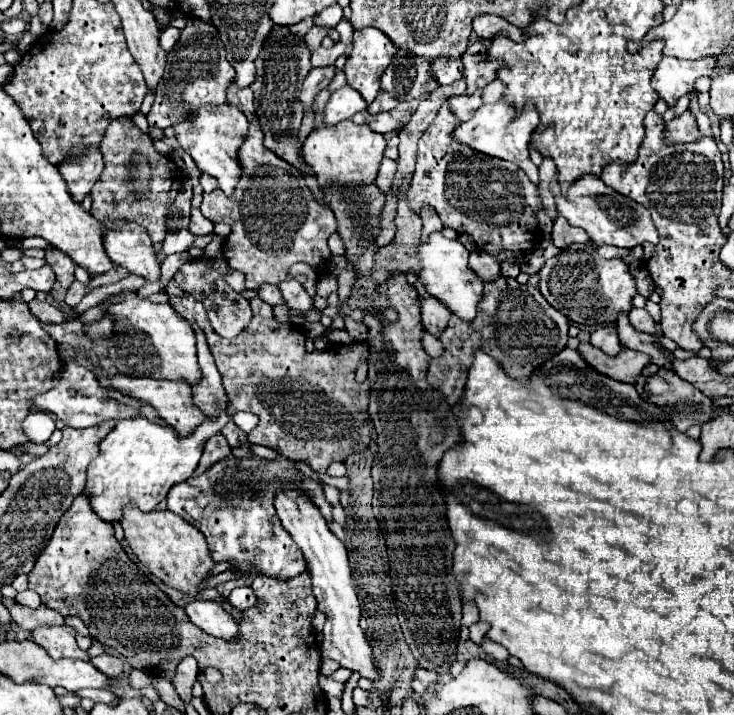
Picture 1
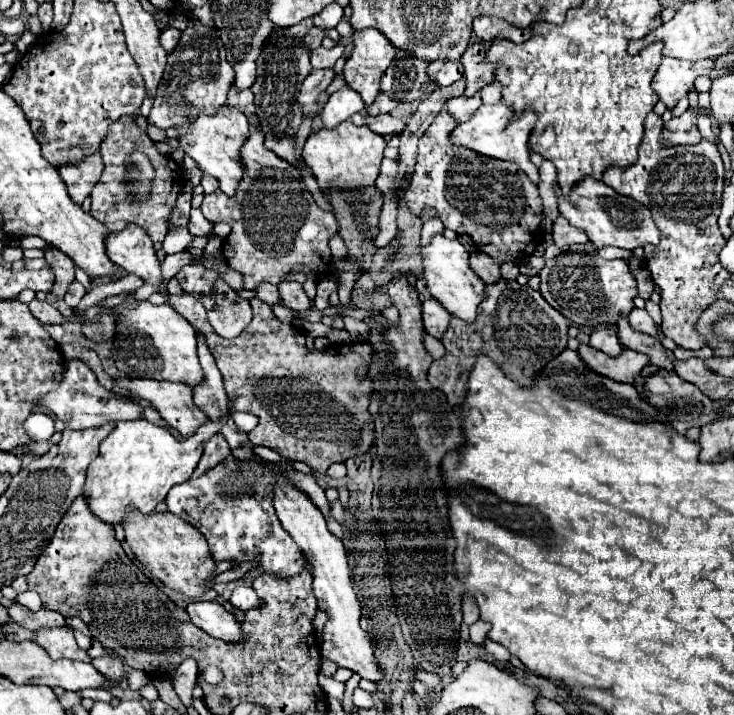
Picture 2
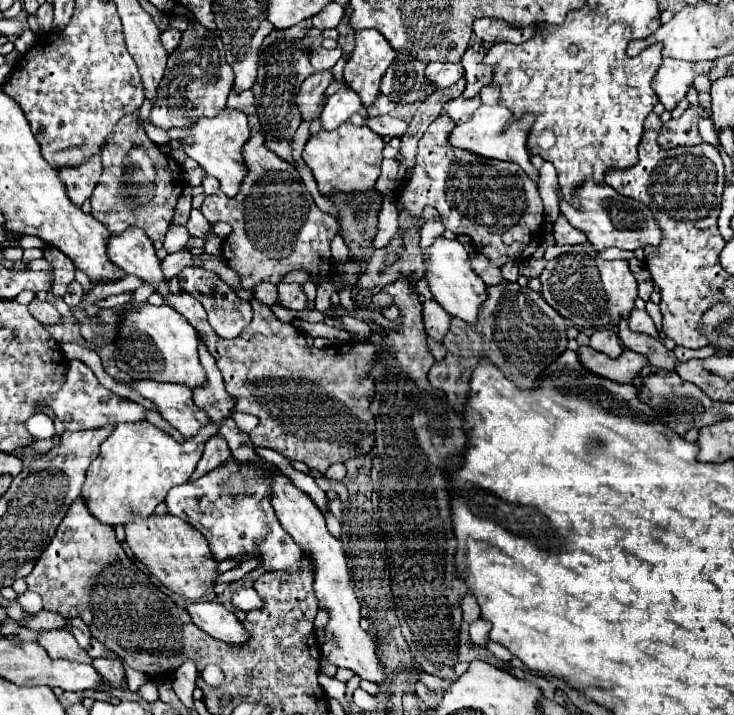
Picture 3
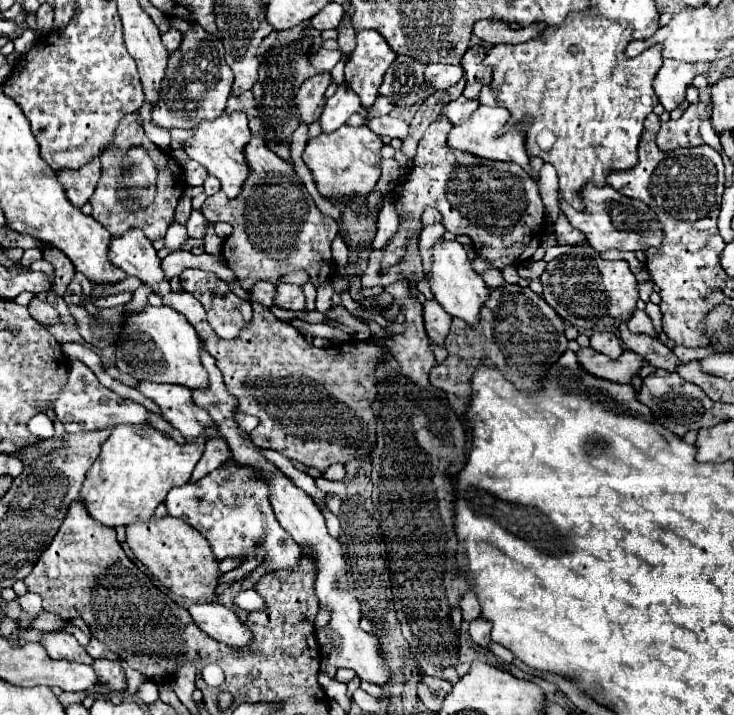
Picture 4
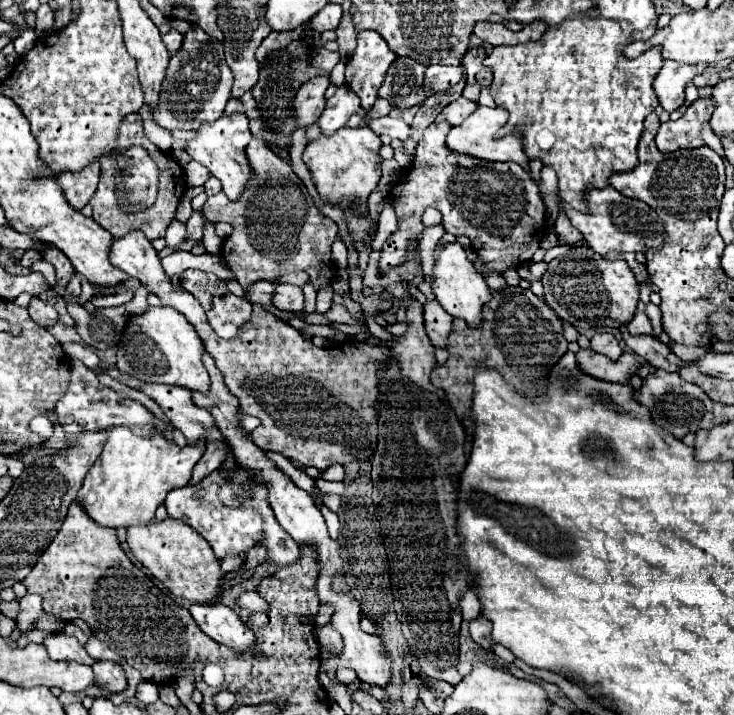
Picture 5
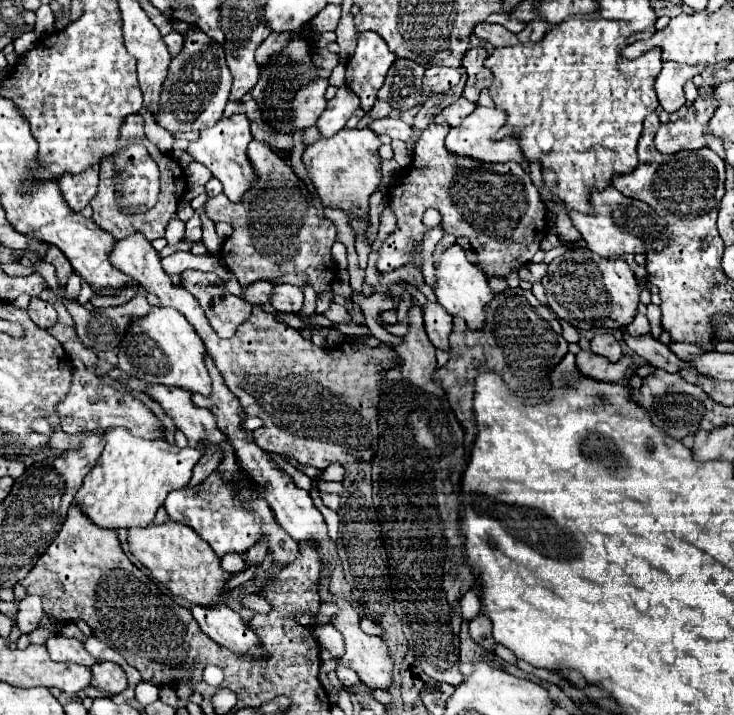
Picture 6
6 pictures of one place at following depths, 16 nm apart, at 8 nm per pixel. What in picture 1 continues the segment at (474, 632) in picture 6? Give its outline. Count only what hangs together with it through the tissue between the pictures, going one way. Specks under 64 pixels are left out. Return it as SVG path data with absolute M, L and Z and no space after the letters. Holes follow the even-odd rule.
M476 622L470 626L470 640L474 644L482 644L482 640L486 638L486 632L490 630L490 626L486 622Z

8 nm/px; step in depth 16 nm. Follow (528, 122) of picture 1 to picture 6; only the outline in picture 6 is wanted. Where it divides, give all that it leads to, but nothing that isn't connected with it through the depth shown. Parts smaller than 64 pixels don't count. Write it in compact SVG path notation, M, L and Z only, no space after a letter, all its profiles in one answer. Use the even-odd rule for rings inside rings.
M476 106L476 110L466 116L462 120L460 126L456 128L450 128L448 136L446 136L446 148L448 152L456 154L456 156L466 156L466 158L472 158L472 160L480 160L480 162L488 162L488 164L504 164L504 162L526 162L522 152L520 152L520 146L518 146L518 140L512 140L512 138L506 138L506 140L500 140L500 142L494 142L490 136L496 134L498 128L502 128L506 122L506 114L500 112L498 108L484 108L484 106Z

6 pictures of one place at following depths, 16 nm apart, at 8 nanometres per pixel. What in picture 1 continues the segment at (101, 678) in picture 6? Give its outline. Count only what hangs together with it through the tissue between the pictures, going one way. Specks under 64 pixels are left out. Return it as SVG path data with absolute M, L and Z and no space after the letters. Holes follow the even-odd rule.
M102 654L102 656L96 656L96 658L90 658L90 662L94 664L96 670L106 674L108 678L118 678L124 672L124 662L116 654Z

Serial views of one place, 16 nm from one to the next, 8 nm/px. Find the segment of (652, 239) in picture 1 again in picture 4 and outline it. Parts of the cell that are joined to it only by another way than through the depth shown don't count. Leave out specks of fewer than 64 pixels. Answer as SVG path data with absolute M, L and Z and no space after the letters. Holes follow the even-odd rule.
M588 184L582 190L582 196L584 196L582 202L586 206L584 212L574 210L564 200L560 200L560 208L568 216L570 224L586 236L594 252L604 254L614 248L626 250L626 252L636 252L636 250L644 252L646 248L652 248L652 246L658 248L662 244L662 228L660 228L660 222L656 220L656 212L652 212L652 208L648 208L644 202L626 198L620 192L616 192L612 186L594 188L594 184Z

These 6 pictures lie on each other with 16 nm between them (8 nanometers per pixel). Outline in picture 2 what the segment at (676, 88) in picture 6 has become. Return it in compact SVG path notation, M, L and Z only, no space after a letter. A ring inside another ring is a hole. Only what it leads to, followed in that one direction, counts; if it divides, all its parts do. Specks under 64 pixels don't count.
M664 58L660 68L654 74L652 88L660 96L660 100L666 104L666 108L672 110L676 102L684 98L690 88L694 88L694 80L702 74L708 76L712 68L714 68L714 60L686 62L676 58Z

